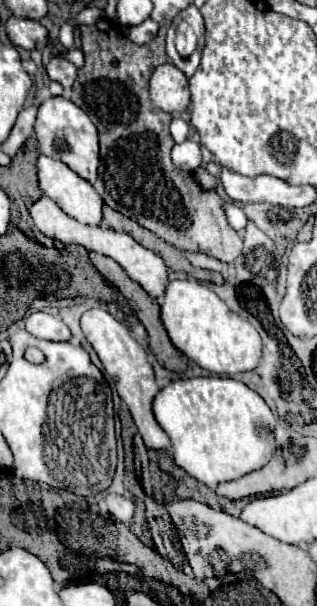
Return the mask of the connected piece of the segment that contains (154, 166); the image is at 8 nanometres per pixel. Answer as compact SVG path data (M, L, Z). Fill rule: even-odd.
M100 20L92 26L80 26L80 34L82 34L82 52L86 56L86 64L84 68L78 70L78 78L72 86L70 100L88 114L88 118L94 122L98 130L100 166L98 166L98 180L94 182L94 188L102 196L104 204L128 216L130 220L138 222L140 226L148 228L158 238L166 240L168 244L172 244L182 252L194 250L194 252L204 252L206 256L212 256L226 264L234 262L242 254L242 236L228 226L222 210L224 200L216 192L202 190L192 176L186 176L172 164L170 150L174 146L174 140L168 132L172 116L156 110L150 102L148 80L154 68L158 64L166 64L168 60L164 52L166 26L162 26L158 36L146 46L138 46L130 42L122 32L118 32L118 26L110 20Z

